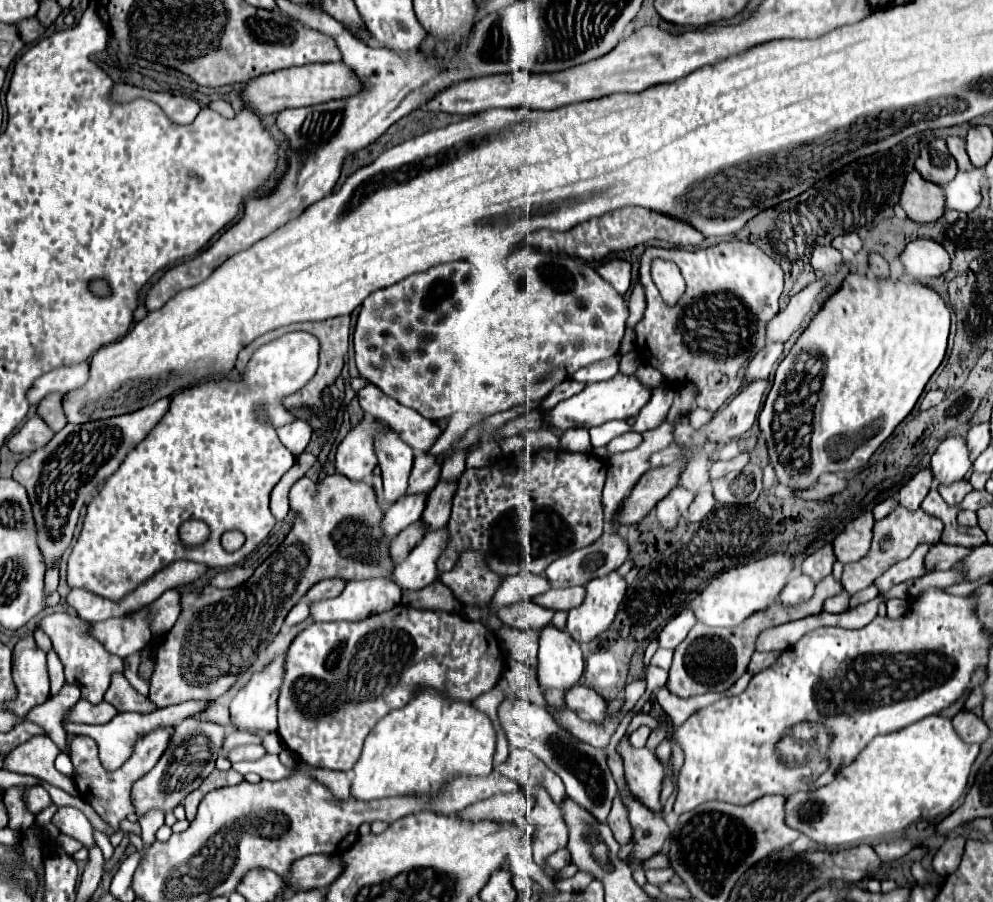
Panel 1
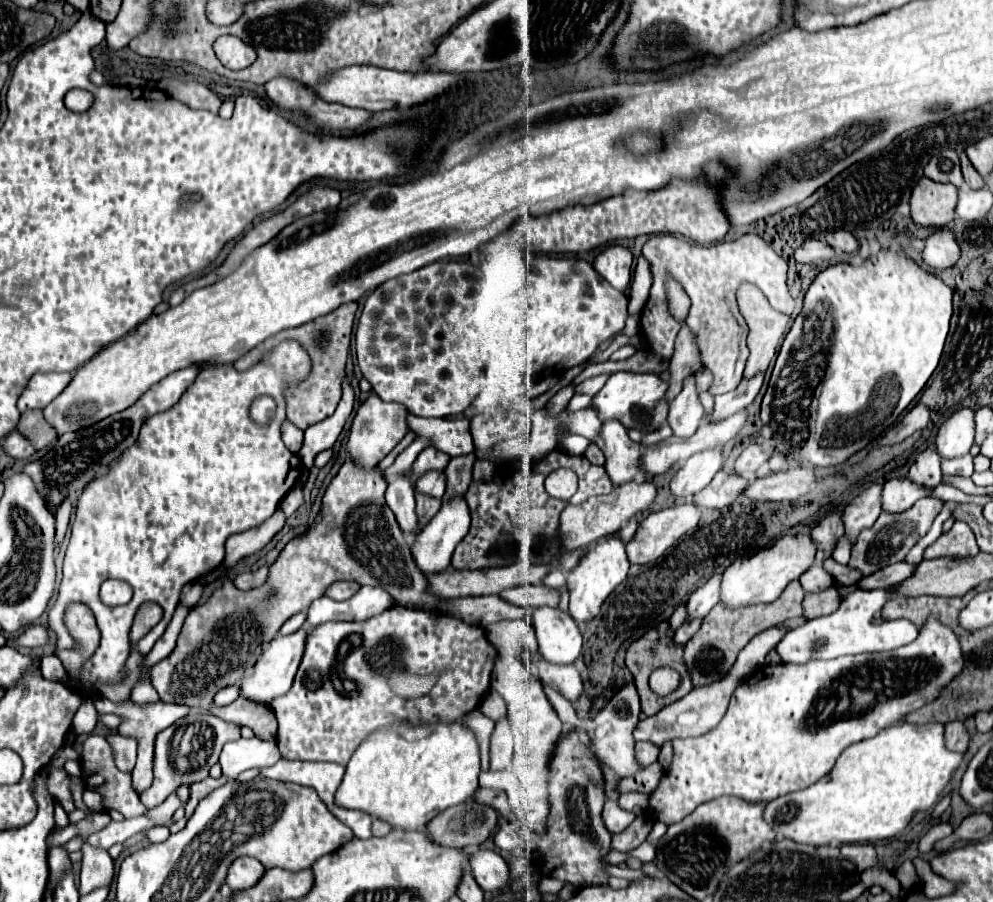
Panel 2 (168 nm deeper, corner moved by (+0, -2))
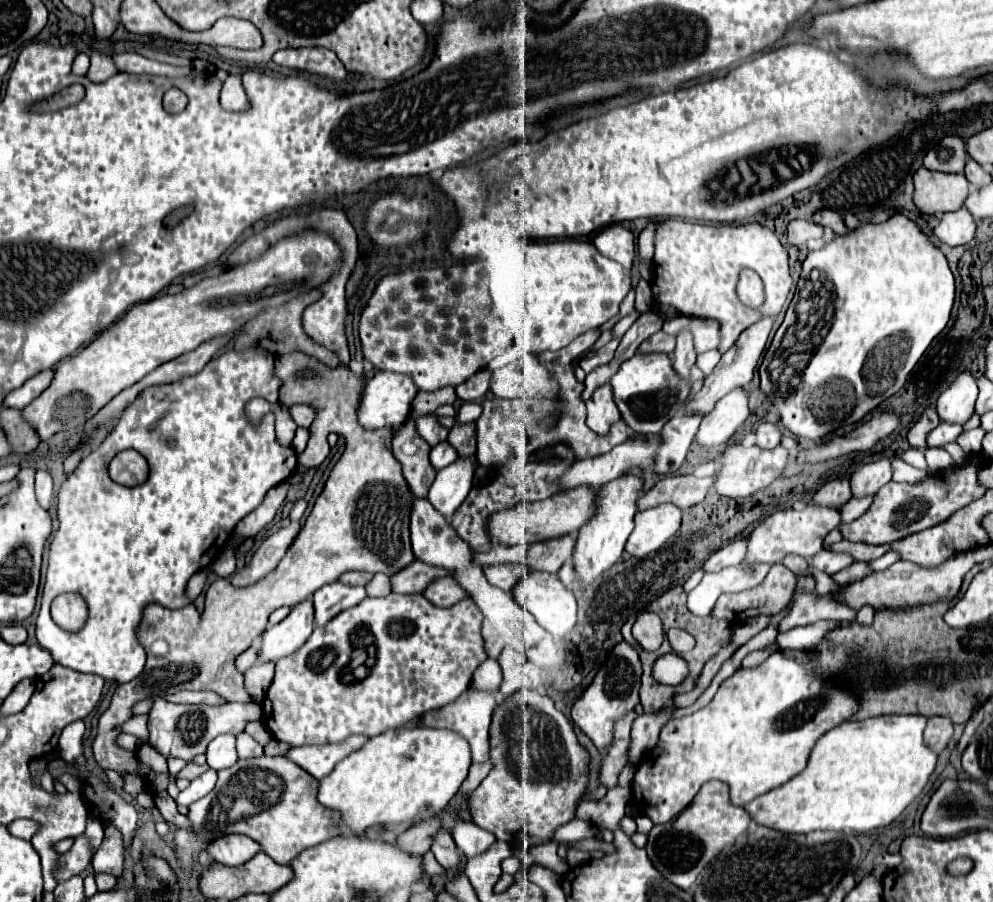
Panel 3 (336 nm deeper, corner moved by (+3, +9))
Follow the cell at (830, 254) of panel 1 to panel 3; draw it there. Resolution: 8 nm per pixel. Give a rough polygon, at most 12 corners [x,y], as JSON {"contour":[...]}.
{"contour":[[791,221],[787,241],[803,245],[809,239],[821,239],[823,227],[809,221]]}

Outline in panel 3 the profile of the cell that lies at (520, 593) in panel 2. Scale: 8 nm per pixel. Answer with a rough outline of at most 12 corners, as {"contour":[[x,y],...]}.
{"contour":[[521,565],[485,569],[491,585],[513,593],[523,577]]}

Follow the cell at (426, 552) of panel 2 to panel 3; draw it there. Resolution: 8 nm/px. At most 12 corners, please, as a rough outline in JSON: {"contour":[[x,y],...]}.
{"contour":[[457,459],[437,473],[429,503],[447,521],[473,485],[477,465]]}

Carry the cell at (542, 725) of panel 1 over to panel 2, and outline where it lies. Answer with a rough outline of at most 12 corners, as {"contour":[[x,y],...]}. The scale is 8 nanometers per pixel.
{"contour":[[494,688],[478,708],[492,720],[506,716],[506,704]]}

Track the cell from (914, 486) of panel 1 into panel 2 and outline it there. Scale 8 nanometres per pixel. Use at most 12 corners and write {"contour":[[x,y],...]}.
{"contour":[[920,452],[908,478],[928,488],[942,482],[938,452]]}

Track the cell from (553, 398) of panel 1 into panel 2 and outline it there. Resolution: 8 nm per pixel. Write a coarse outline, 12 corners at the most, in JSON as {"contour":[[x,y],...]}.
{"contour":[[610,374],[592,376],[576,386],[576,392],[596,396]]}

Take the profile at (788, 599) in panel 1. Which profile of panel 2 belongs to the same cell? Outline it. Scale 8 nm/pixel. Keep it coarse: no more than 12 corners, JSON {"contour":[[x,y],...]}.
{"contour":[[820,564],[810,566],[798,580],[804,592],[834,586]]}

